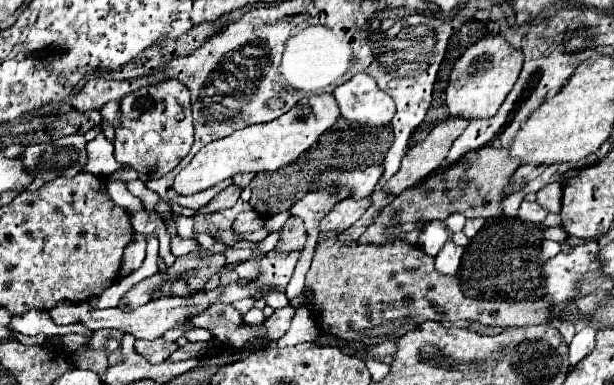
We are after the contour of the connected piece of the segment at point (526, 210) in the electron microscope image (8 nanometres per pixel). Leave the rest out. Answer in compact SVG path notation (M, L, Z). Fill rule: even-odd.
M522 202L520 210L518 210L518 218L524 222L544 222L544 218L548 216L548 210L542 208L538 202Z

